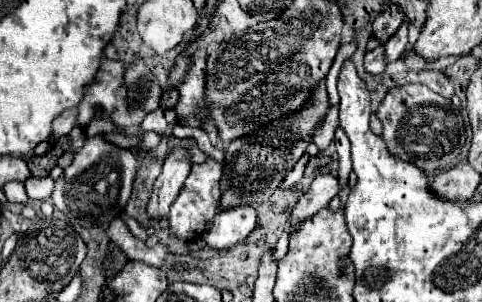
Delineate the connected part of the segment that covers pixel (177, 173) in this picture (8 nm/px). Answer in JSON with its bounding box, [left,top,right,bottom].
[146,151,190,219]

